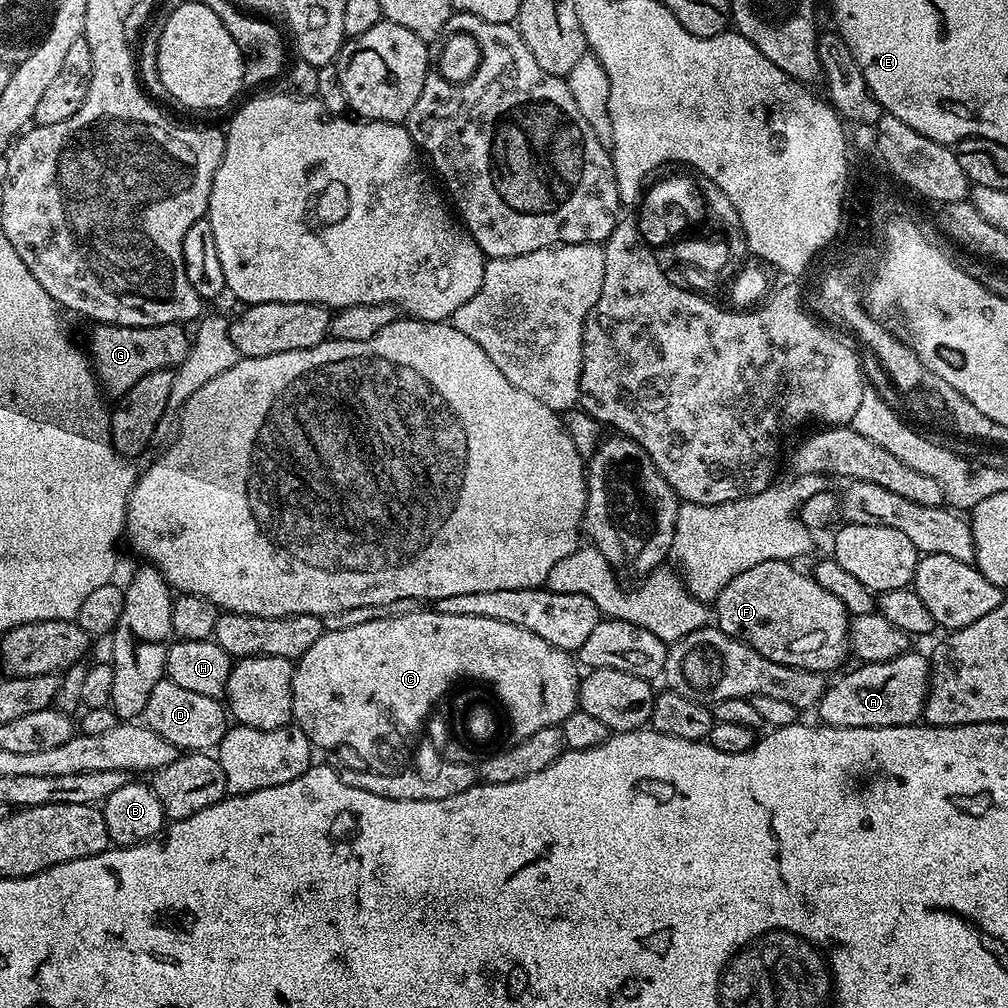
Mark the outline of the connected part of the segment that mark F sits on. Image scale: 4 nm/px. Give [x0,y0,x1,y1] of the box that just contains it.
[714,561,850,674]

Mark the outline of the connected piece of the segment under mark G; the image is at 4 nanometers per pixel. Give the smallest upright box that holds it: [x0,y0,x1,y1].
[86,324,190,398]

